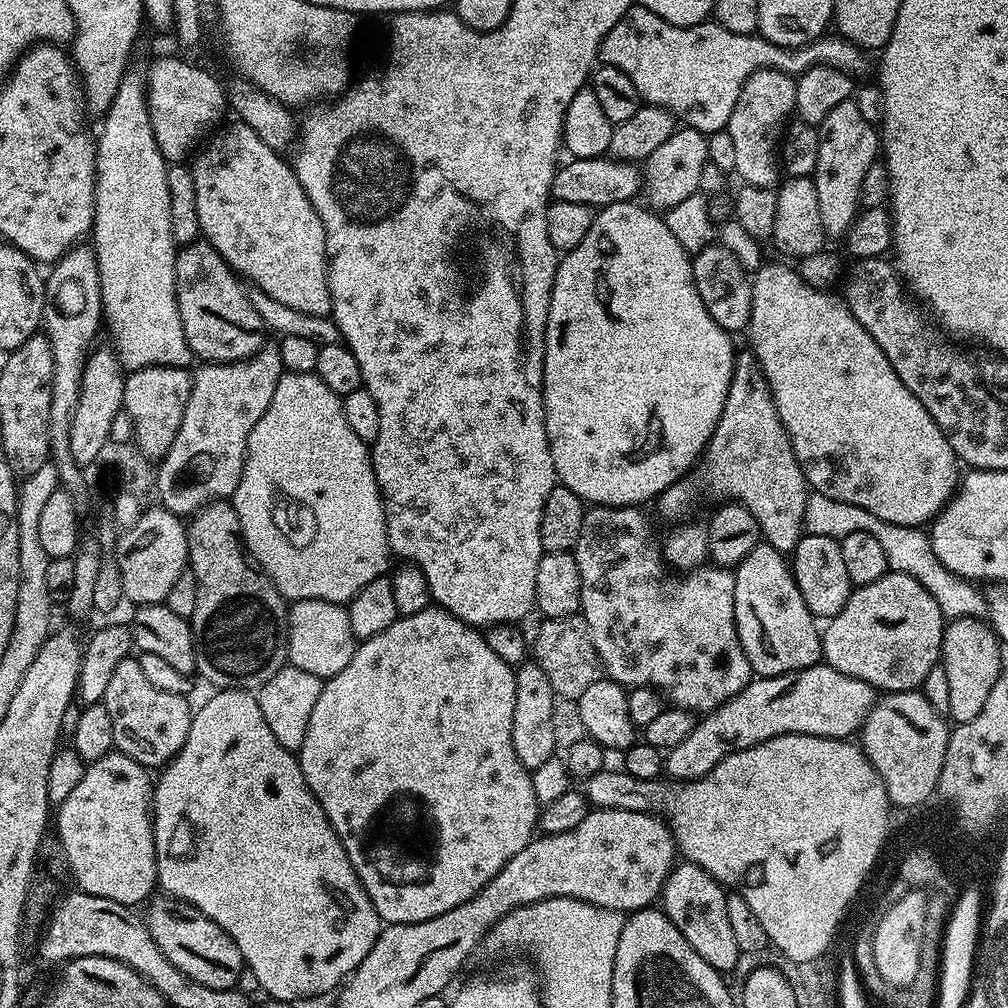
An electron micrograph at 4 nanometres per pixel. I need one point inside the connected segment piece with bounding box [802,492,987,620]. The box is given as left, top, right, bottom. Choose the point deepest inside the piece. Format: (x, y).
(908, 550)

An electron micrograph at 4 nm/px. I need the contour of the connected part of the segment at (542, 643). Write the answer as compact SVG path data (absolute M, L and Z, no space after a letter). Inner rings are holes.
M577 614L554 616L541 621L536 628L536 637L533 635L530 640L531 659L546 674L546 678L550 678L550 686L561 701L575 702L589 686L602 679L602 665L594 650L594 642L590 642L586 618Z

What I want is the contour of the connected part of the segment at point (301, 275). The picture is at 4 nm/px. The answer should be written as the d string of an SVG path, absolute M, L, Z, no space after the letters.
M233 122L229 128L222 129L212 141L210 140L195 153L190 164L192 177L194 178L194 202L198 202L198 222L200 223L203 239L212 245L214 251L227 262L229 268L236 273L237 277L243 278L249 285L261 288L275 301L282 302L283 305L293 310L300 310L303 314L328 316L332 310L332 299L328 289L326 230L322 226L322 218L318 218L318 210L314 210L310 198L306 198L306 190L302 190L302 182L298 182L295 167L289 161L287 164L280 157L283 155L277 149L266 146L266 142L262 142L262 138L258 138L258 134L254 134L254 130L250 130L250 126L239 122Z

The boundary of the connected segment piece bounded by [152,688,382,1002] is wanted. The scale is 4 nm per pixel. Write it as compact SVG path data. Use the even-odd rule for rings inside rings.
M226 688L211 693L213 696L201 708L197 707L192 714L192 725L188 731L182 750L173 760L159 769L152 789L152 829L154 830L154 846L156 847L156 883L165 897L181 904L194 906L206 918L210 918L238 946L245 965L254 970L260 983L259 991L265 997L274 1000L308 1000L311 996L324 996L327 992L335 993L344 981L355 972L356 968L370 954L374 942L380 936L382 921L374 910L374 902L364 889L364 883L358 878L354 866L350 866L350 858L334 830L334 826L326 818L326 810L318 802L316 795L310 790L306 778L300 769L300 761L293 753L288 752L278 738L268 735L266 722L260 718L260 701L251 691L243 688Z

